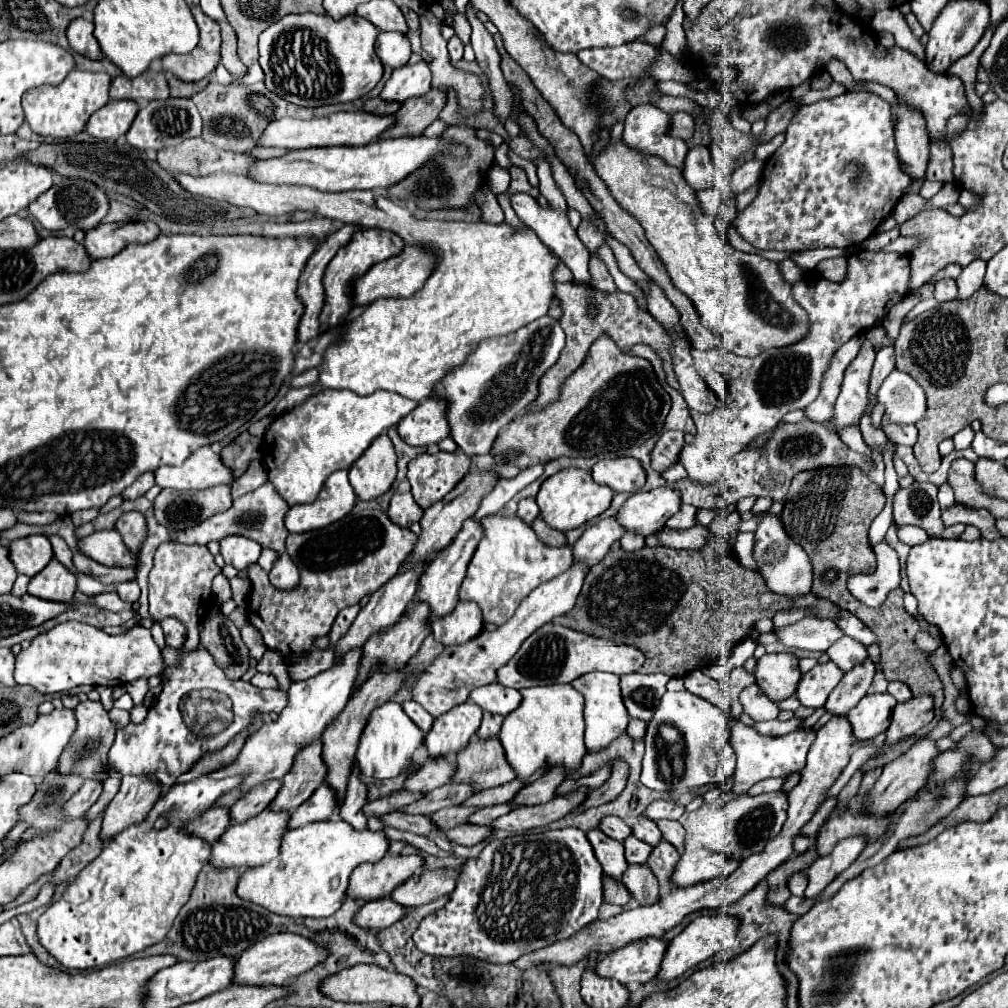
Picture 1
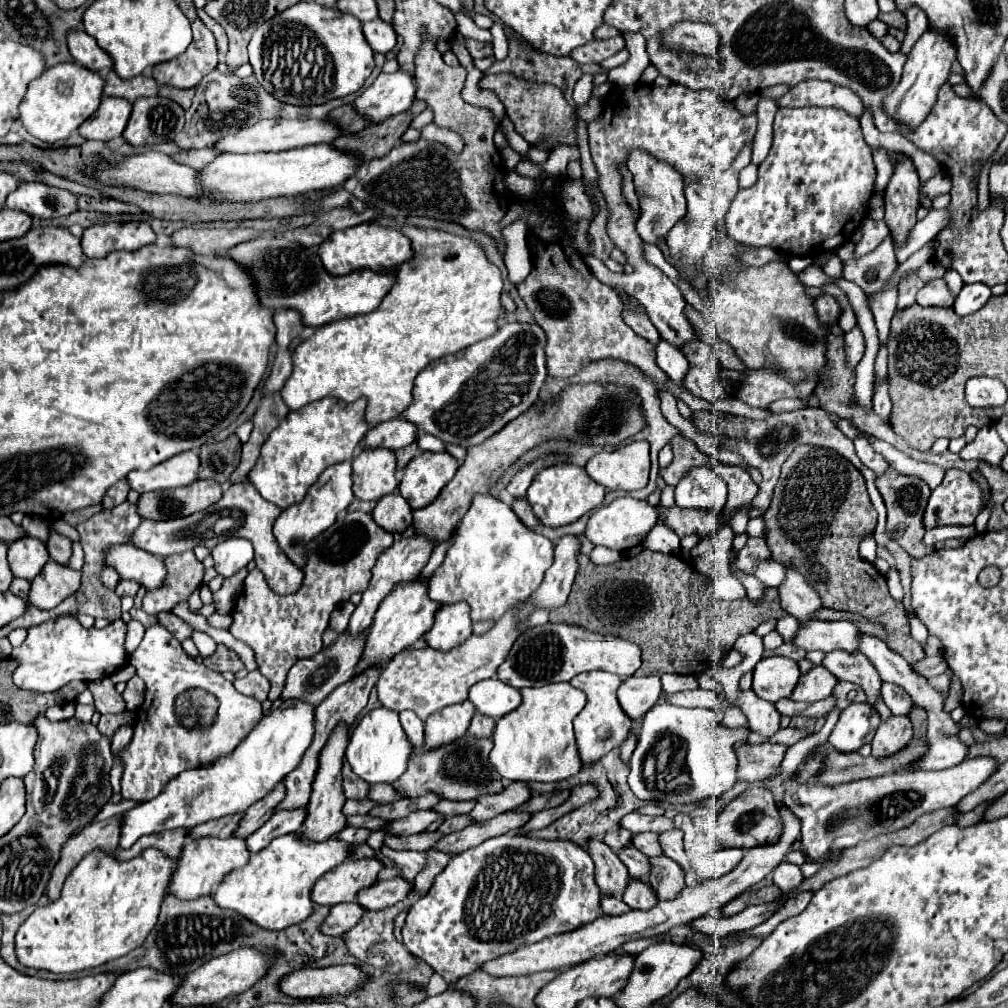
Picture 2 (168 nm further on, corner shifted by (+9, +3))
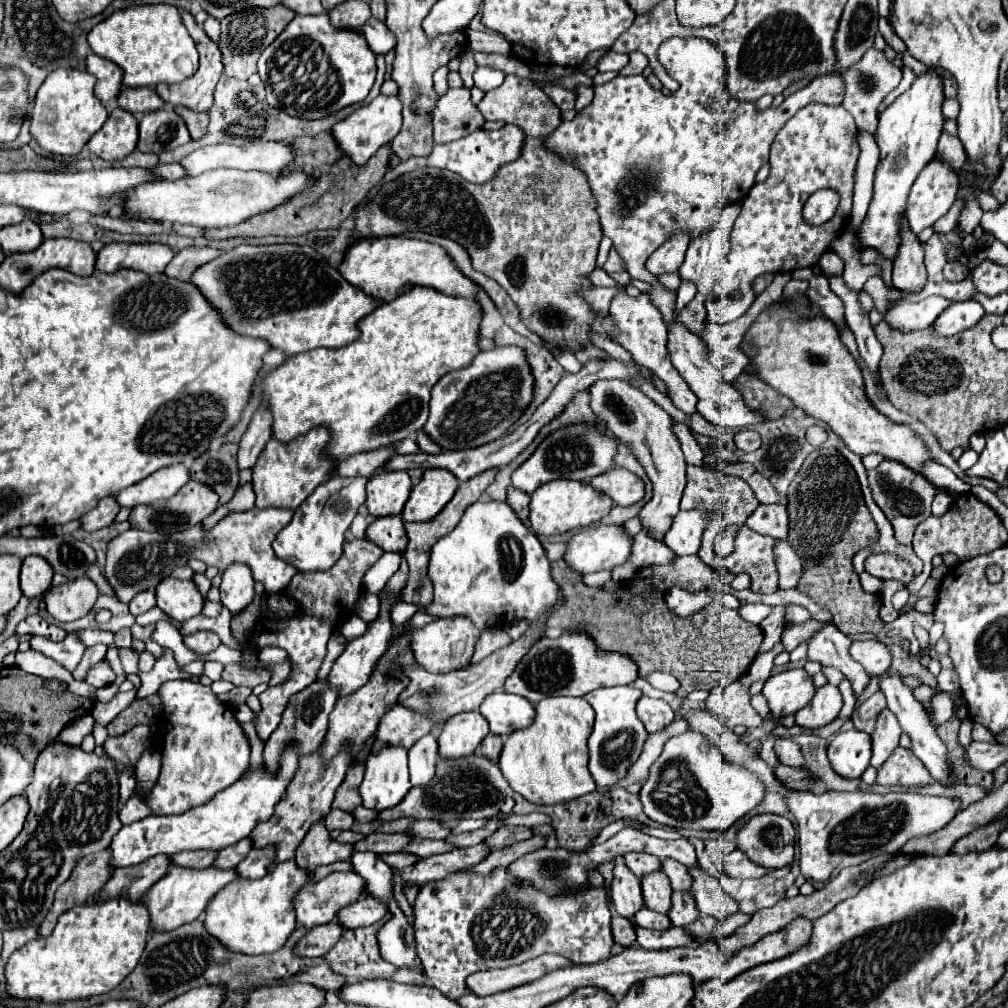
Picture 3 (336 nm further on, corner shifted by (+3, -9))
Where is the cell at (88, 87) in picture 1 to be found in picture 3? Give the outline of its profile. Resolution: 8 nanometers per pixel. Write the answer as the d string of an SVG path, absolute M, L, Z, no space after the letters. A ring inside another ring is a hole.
M55 70L51 72L41 88L37 90L33 114L31 114L31 134L37 144L53 154L75 156L87 144L87 140L101 130L107 120L107 110L95 96L95 78L81 70Z

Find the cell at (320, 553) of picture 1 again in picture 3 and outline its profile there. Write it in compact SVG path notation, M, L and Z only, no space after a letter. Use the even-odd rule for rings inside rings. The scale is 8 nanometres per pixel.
M367 538L347 540L343 546L341 558L329 570L325 570L325 572L297 572L293 576L293 580L289 582L289 586L285 590L277 592L297 604L295 616L279 618L279 616L267 614L255 626L253 636L249 638L249 644L257 650L263 650L267 646L283 648L283 650L287 650L289 660L293 664L291 676L283 684L269 686L269 690L265 690L259 696L263 710L257 714L255 728L261 736L261 740L267 740L269 734L277 728L277 724L281 720L281 712L287 706L289 696L303 690L307 684L311 684L317 678L319 666L327 652L327 640L331 638L335 626L341 620L345 620L347 614L351 614L355 610L357 600L365 594L365 584L363 584L365 572L381 558L381 554L383 554L383 550Z

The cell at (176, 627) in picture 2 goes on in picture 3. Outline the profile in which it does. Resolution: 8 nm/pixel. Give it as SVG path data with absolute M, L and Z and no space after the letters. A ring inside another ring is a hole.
M195 632L195 634L187 634L183 636L183 642L189 650L193 650L199 656L211 654L213 650L217 650L221 646L221 640L215 632Z

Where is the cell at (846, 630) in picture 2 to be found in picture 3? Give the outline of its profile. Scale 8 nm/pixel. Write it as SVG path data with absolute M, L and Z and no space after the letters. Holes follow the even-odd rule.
M865 640L865 642L853 642L849 648L849 654L855 662L859 662L869 676L881 674L891 666L891 654L885 644L877 640Z

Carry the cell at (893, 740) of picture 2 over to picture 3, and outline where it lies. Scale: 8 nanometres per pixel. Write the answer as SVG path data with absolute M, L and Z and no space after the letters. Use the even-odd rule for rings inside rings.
M897 746L877 772L877 784L927 786L931 782L931 774L923 766L923 762L903 746Z

